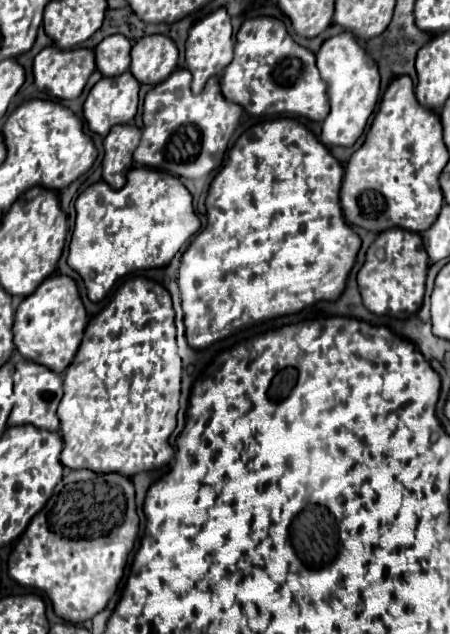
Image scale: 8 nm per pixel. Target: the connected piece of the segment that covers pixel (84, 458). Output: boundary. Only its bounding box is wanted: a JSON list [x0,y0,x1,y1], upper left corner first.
[58,277,182,477]

